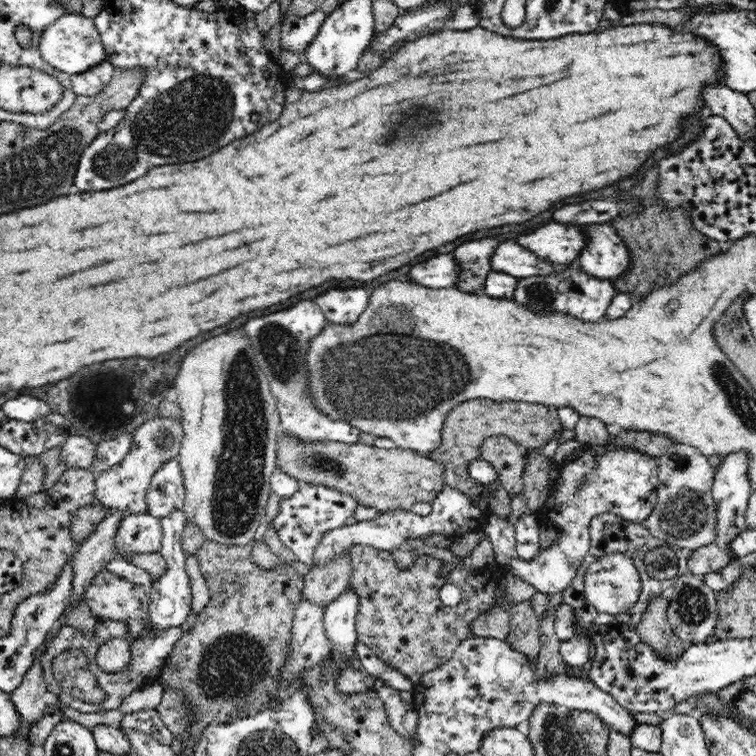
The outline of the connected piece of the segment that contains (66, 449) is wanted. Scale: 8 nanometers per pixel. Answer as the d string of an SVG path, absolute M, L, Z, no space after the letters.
M68 436L60 447L60 458L68 469L90 469L97 456L98 446L84 436Z

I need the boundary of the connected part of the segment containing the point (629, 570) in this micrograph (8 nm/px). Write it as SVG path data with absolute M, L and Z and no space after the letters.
M619 552L606 554L594 561L587 568L584 580L586 599L598 611L608 614L628 612L629 608L638 600L642 585L640 573L633 560Z

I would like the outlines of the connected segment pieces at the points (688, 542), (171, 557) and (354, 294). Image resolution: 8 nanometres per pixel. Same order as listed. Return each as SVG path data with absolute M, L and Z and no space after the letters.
M673 444L655 459L659 478L657 500L652 514L644 522L646 529L670 547L678 546L694 551L714 542L716 508L711 490L715 472L708 457L692 446Z
M174 510L160 519L163 537L159 553L165 558L166 570L162 578L154 580L149 594L149 622L152 622L157 630L166 630L170 626L179 627L191 613L192 589L185 563L187 556L181 545L181 536L186 523L187 518L183 510Z
M364 287L328 289L314 299L332 325L348 326L357 322L368 307L370 294Z

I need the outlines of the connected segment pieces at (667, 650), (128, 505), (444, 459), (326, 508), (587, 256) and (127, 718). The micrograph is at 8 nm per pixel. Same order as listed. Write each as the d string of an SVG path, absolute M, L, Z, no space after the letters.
M668 593L653 596L637 624L642 642L666 661L676 662L684 654L684 641L674 634L666 616Z
M156 416L141 424L134 432L128 454L118 464L95 474L96 500L108 509L126 510L130 514L148 513L147 490L151 478L165 462L178 459L182 440L184 432L178 419Z
M476 398L474 400L467 400L466 402L457 404L447 414L443 425L442 444L440 444L438 449L434 452L428 454L428 456L445 466L444 477L446 484L462 491L466 496L470 496L470 499L474 501L476 507L482 509L482 511L489 510L488 497L490 492L486 489L486 486L476 483L476 480L468 474L467 466L469 462L480 459L480 450L484 445L484 442L491 437L506 436L513 442L522 446L523 449L539 450L554 438L556 431L562 430L562 425L560 425L560 419L558 419L557 415L557 407L555 406L546 406L544 404L528 403L524 401L514 402L512 400L506 400L506 402L494 402L493 400L484 398Z
M302 481L294 494L281 498L279 511L268 526L278 531L280 541L292 550L296 560L311 568L318 542L324 538L326 532L352 522L353 512L358 505L353 495L344 494L340 490L334 490L333 487L322 486L321 483Z
M592 223L588 225L588 245L576 264L592 277L614 282L627 273L631 258L612 225Z
M154 709L140 710L140 712L130 712L124 714L118 726L121 730L137 730L148 736L154 737L160 744L169 745L174 735L172 731L164 724L160 713Z

